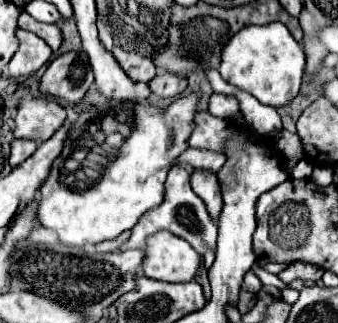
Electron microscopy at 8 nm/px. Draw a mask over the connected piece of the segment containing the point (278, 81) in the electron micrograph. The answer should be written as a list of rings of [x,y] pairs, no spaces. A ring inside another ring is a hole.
[[[269,23],[265,27],[245,27],[229,39],[221,53],[221,77],[251,93],[257,101],[271,107],[289,105],[301,87],[301,77],[305,71],[305,53],[303,45],[289,35],[289,29],[283,23]]]

